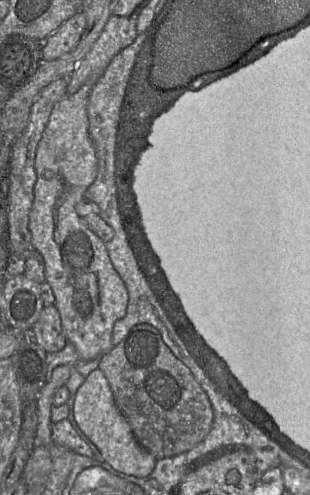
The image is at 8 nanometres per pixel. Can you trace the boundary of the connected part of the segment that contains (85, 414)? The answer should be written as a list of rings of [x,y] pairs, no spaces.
[[[99,368],[85,377],[78,389],[73,415],[80,429],[99,448],[103,461],[113,469],[135,477],[145,477],[153,471],[157,459],[138,443],[128,421],[117,408],[106,376]]]

